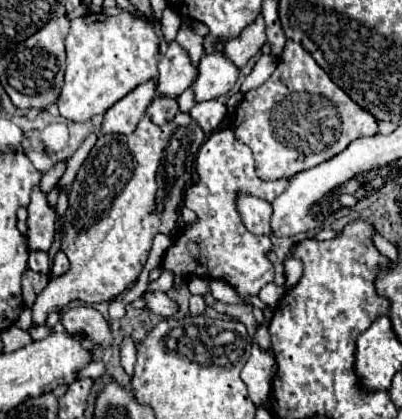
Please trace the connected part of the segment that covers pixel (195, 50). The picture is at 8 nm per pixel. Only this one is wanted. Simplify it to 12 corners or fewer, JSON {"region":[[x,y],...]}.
{"region":[[178,31],[176,43],[192,63],[204,55],[202,37],[192,31]]}

